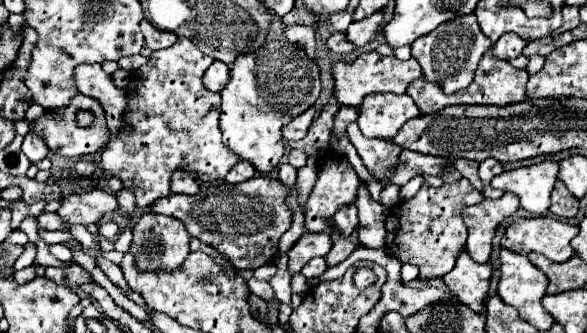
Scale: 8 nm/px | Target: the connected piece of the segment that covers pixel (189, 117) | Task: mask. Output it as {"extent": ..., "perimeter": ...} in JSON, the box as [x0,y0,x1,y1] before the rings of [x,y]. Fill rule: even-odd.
{"extent":[101,38,239,208],"perimeter":[[[177,38],[171,48],[151,52],[149,62],[131,74],[131,82],[127,86],[127,108],[123,120],[131,126],[131,132],[117,134],[107,142],[107,148],[101,154],[101,164],[105,172],[117,174],[125,188],[137,196],[137,206],[147,208],[155,200],[171,194],[171,176],[177,170],[193,172],[201,182],[207,180],[223,180],[225,174],[239,162],[221,142],[219,130],[219,106],[221,96],[209,92],[201,78],[205,70],[213,64],[209,56],[205,56],[189,38]]]}

